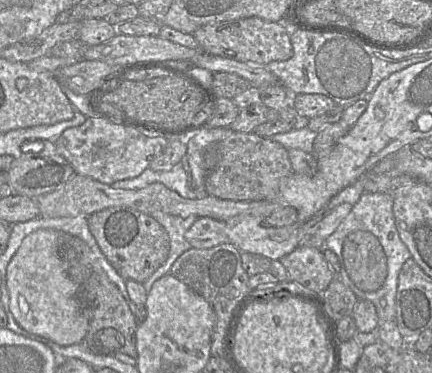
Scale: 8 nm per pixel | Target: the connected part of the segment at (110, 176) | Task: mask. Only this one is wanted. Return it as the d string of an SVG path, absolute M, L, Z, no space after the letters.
M94 116L80 126L64 130L55 144L58 153L67 160L75 174L111 186L114 182L142 174L167 143L168 137L147 134Z

